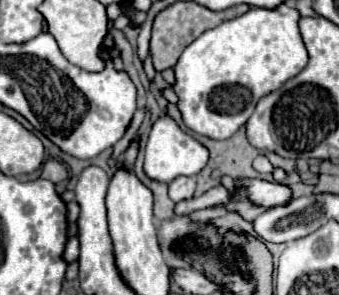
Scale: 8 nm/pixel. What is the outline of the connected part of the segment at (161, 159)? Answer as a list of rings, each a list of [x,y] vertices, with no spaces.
[[[160,115],[156,123],[152,125],[152,131],[146,141],[146,151],[144,151],[144,171],[150,179],[170,183],[178,175],[196,175],[198,171],[204,169],[208,163],[208,149],[198,143],[192,135],[180,129],[180,125],[170,117],[170,115]]]

